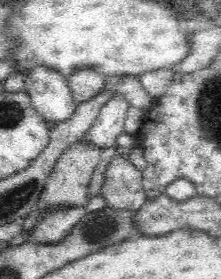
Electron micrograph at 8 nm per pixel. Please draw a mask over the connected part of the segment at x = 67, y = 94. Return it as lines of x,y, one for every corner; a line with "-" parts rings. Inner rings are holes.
34,67
24,80
24,92
44,120
68,120
76,110
67,79
50,67

